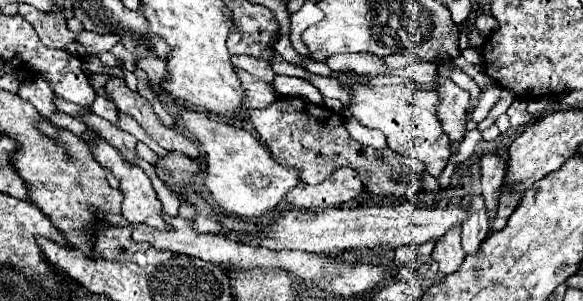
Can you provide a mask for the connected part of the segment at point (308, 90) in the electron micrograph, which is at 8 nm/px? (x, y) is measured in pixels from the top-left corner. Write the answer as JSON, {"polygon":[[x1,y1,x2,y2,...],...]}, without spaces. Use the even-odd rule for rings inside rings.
{"polygon":[[275,76,273,80,275,90,281,96,291,96,291,94,299,94,299,96,307,96,307,100,315,100,321,102,321,92,307,80,301,78,293,78,293,76]]}

